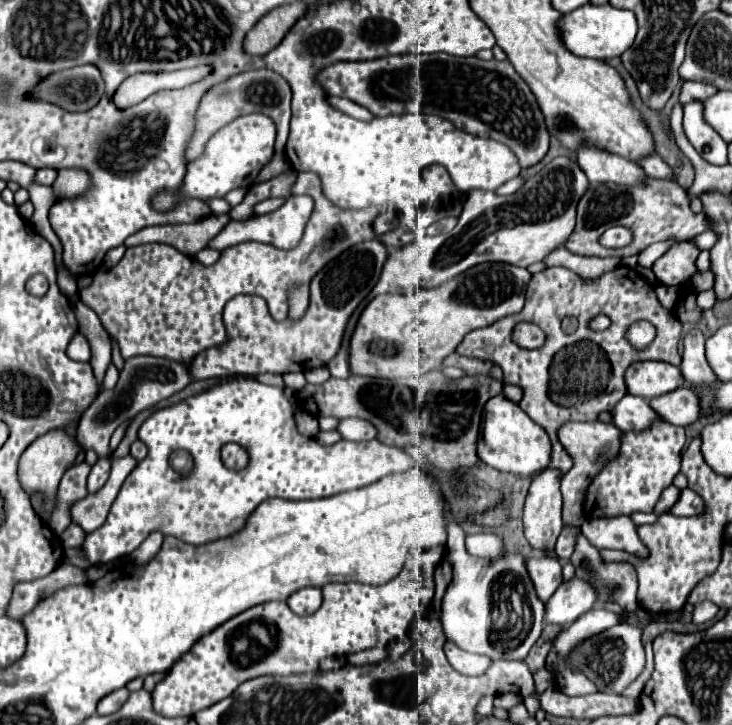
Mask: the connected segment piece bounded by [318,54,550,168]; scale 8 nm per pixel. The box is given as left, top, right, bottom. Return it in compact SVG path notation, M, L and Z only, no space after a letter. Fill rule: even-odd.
M404 54L370 62L336 62L324 68L318 80L330 96L350 98L352 102L368 108L374 116L402 114L406 112L404 104L414 96L424 114L446 118L468 134L488 136L506 144L516 154L520 168L536 166L546 156L550 146L550 136L540 106L528 84L508 60L484 62L476 56L460 58L452 54Z

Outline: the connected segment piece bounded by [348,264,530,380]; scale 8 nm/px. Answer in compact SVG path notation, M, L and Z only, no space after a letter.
M478 264L478 266L466 270L464 274L456 276L456 278L452 278L452 280L448 280L448 282L436 286L436 288L412 288L412 286L410 286L410 288L406 288L406 290L400 290L400 288L396 288L396 284L394 284L394 292L389 293L395 294L376 296L376 298L362 310L362 314L360 314L360 318L358 318L358 324L356 324L356 328L354 328L354 332L352 332L352 338L350 338L350 348L348 348L348 366L350 366L350 372L356 374L356 376L374 376L374 378L388 378L388 380L390 380L390 378L408 378L408 376L414 376L414 374L420 376L420 374L424 374L424 372L430 372L430 370L440 368L442 362L444 362L444 358L450 356L450 354L456 350L456 346L462 342L462 338L464 338L468 332L476 330L476 328L490 326L492 322L496 322L496 320L500 320L500 318L504 318L504 316L518 314L518 312L524 308L524 288L526 288L528 280L530 280L530 272L528 272L526 268L518 268L518 266L510 266L510 264Z

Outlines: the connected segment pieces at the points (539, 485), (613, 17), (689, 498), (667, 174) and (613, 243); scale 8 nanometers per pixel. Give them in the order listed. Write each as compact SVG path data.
M540 472L528 492L524 506L524 534L534 550L554 552L558 534L562 532L562 496L560 496L560 472Z
M586 4L584 8L576 8L576 12L564 14L558 20L558 28L562 28L562 44L572 54L596 60L610 60L628 50L632 40L636 38L636 16L630 10L618 10L610 4L606 6Z
M686 488L686 490L682 490L680 500L676 502L676 506L670 512L676 516L700 516L702 512L706 512L706 508L704 508L704 500L696 492Z
M650 154L650 156L646 156L646 158L640 158L638 164L640 164L640 168L644 168L644 172L646 172L648 176L652 176L652 178L661 180L671 180L673 178L673 171L670 166L668 166L666 162L662 162L662 158L656 156L656 154Z
M624 226L608 228L600 238L600 243L609 248L624 247L628 245L628 242L632 242L632 232L630 228L624 228Z

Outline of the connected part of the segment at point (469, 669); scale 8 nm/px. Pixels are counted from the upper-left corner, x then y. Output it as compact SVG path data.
M446 640L446 644L444 644L444 652L446 652L450 664L452 664L458 672L468 674L468 676L480 676L480 674L484 674L486 668L490 666L490 658L488 658L488 656L464 652L464 650L456 648L456 644L452 644L450 640Z

